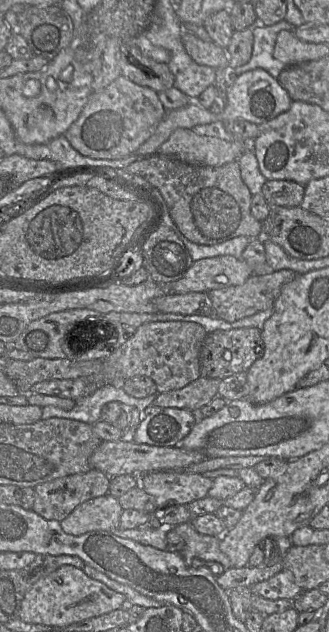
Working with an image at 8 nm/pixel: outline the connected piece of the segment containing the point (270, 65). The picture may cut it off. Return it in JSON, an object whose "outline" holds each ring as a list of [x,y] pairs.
{"outline":[[[285,19],[271,26],[257,21],[252,27],[254,40],[251,58],[246,64],[234,68],[234,74],[239,76],[250,70],[263,69],[274,78],[278,78],[286,66],[273,56],[277,34],[282,30],[295,32],[295,29],[296,27]]]}

